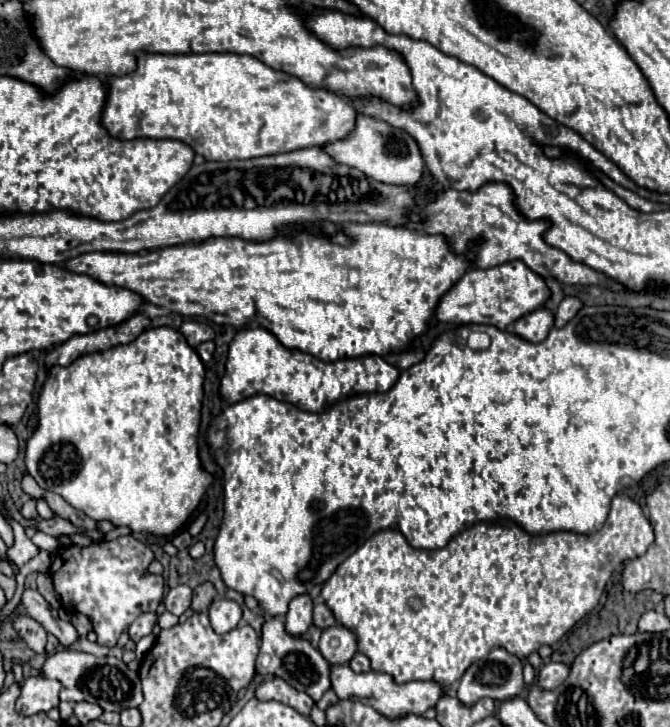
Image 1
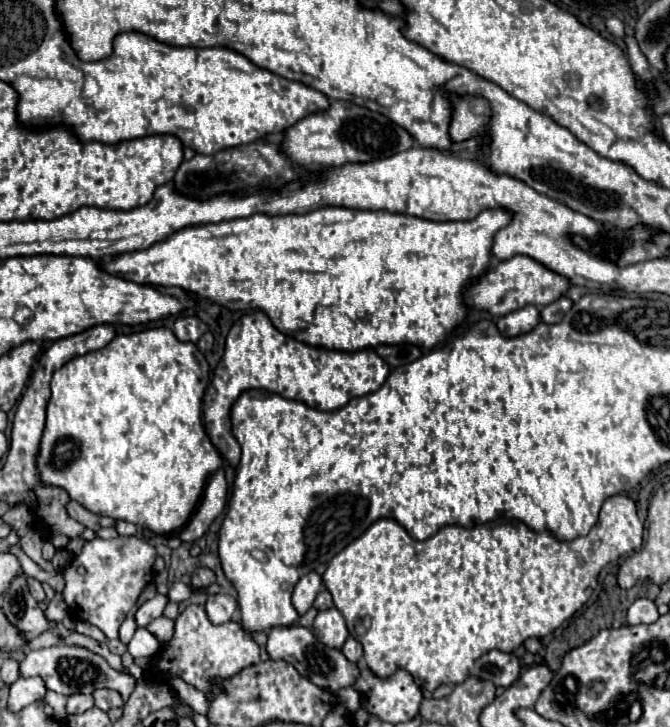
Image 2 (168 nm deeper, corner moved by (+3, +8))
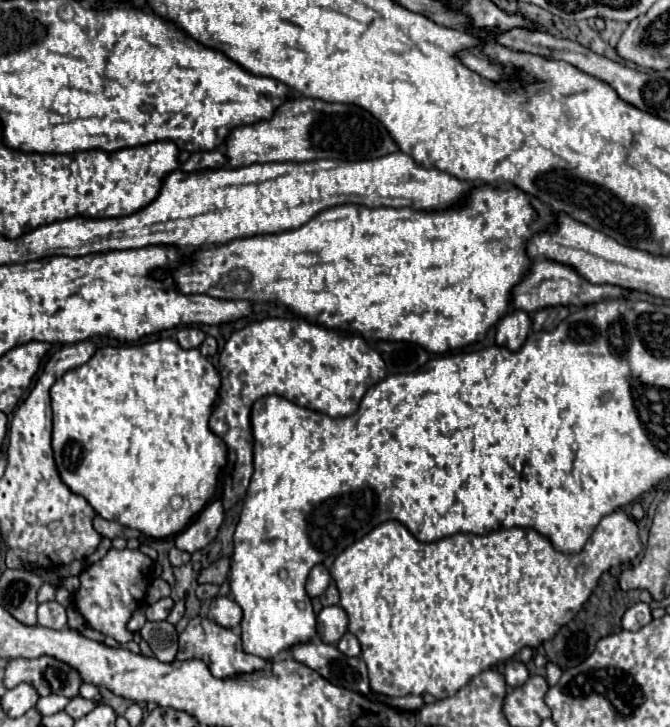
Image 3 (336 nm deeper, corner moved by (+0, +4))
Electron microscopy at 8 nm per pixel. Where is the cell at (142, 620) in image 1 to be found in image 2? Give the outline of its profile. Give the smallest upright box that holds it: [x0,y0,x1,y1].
[135,594,167,628]

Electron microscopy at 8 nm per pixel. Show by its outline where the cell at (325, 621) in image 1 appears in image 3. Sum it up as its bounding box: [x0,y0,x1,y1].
[320,582,338,606]

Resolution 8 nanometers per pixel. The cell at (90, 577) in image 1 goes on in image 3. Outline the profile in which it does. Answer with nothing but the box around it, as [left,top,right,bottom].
[74,548,152,644]

